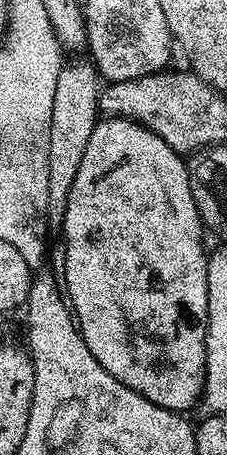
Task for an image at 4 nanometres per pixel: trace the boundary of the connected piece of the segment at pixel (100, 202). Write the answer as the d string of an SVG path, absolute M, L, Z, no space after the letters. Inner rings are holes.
M104 117L97 120L94 131L90 131L90 143L86 143L86 152L82 155L82 164L78 167L78 175L74 178L74 187L70 187L70 199L66 203L66 215L62 226L64 241L62 248L66 251L62 270L62 285L66 290L67 300L74 314L86 347L90 347L90 355L118 379L118 383L126 383L130 391L138 391L150 403L158 403L158 407L166 407L181 415L187 409L197 408L204 391L206 375L206 327L208 326L208 258L209 250L204 250L206 230L200 219L200 212L194 203L194 195L190 191L190 175L185 158L173 151L170 143L145 125L131 121L125 117Z

